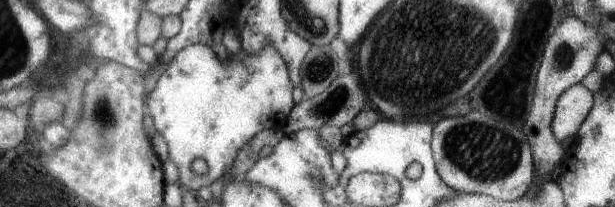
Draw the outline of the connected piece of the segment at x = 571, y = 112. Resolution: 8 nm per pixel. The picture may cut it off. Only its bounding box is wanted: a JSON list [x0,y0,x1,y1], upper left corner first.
[552,84,595,142]

